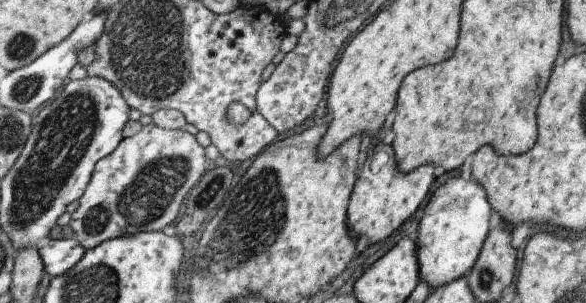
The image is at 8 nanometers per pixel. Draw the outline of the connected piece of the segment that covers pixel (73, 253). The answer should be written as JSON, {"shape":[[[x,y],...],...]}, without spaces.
{"shape":[[[74,238],[50,240],[37,249],[43,270],[49,277],[59,276],[78,263],[85,249]]]}

